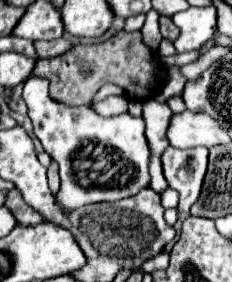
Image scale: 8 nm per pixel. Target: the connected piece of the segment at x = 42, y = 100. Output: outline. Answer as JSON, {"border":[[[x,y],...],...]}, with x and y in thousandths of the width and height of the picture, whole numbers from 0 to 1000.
{"border":[[[147,262],[103,291],[99,351],[121,376],[121,411],[147,440],[147,475],[181,504],[190,532],[259,589],[259,674],[241,723],[276,752],[353,738],[448,709],[526,709],[578,695],[595,667],[629,667],[638,553],[647,525],[621,482],[621,426],[578,418],[552,397],[440,418],[388,376],[293,376],[216,348],[207,284]]]}

